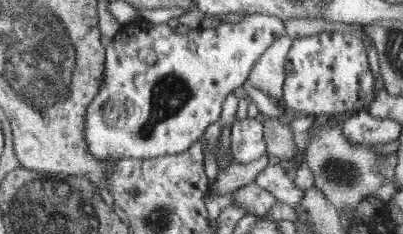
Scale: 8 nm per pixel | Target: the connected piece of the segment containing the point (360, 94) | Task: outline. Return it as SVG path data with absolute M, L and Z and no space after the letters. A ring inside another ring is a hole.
M320 32L296 38L286 56L282 103L291 110L323 118L348 111L364 111L374 100L374 76L366 46L352 34Z

